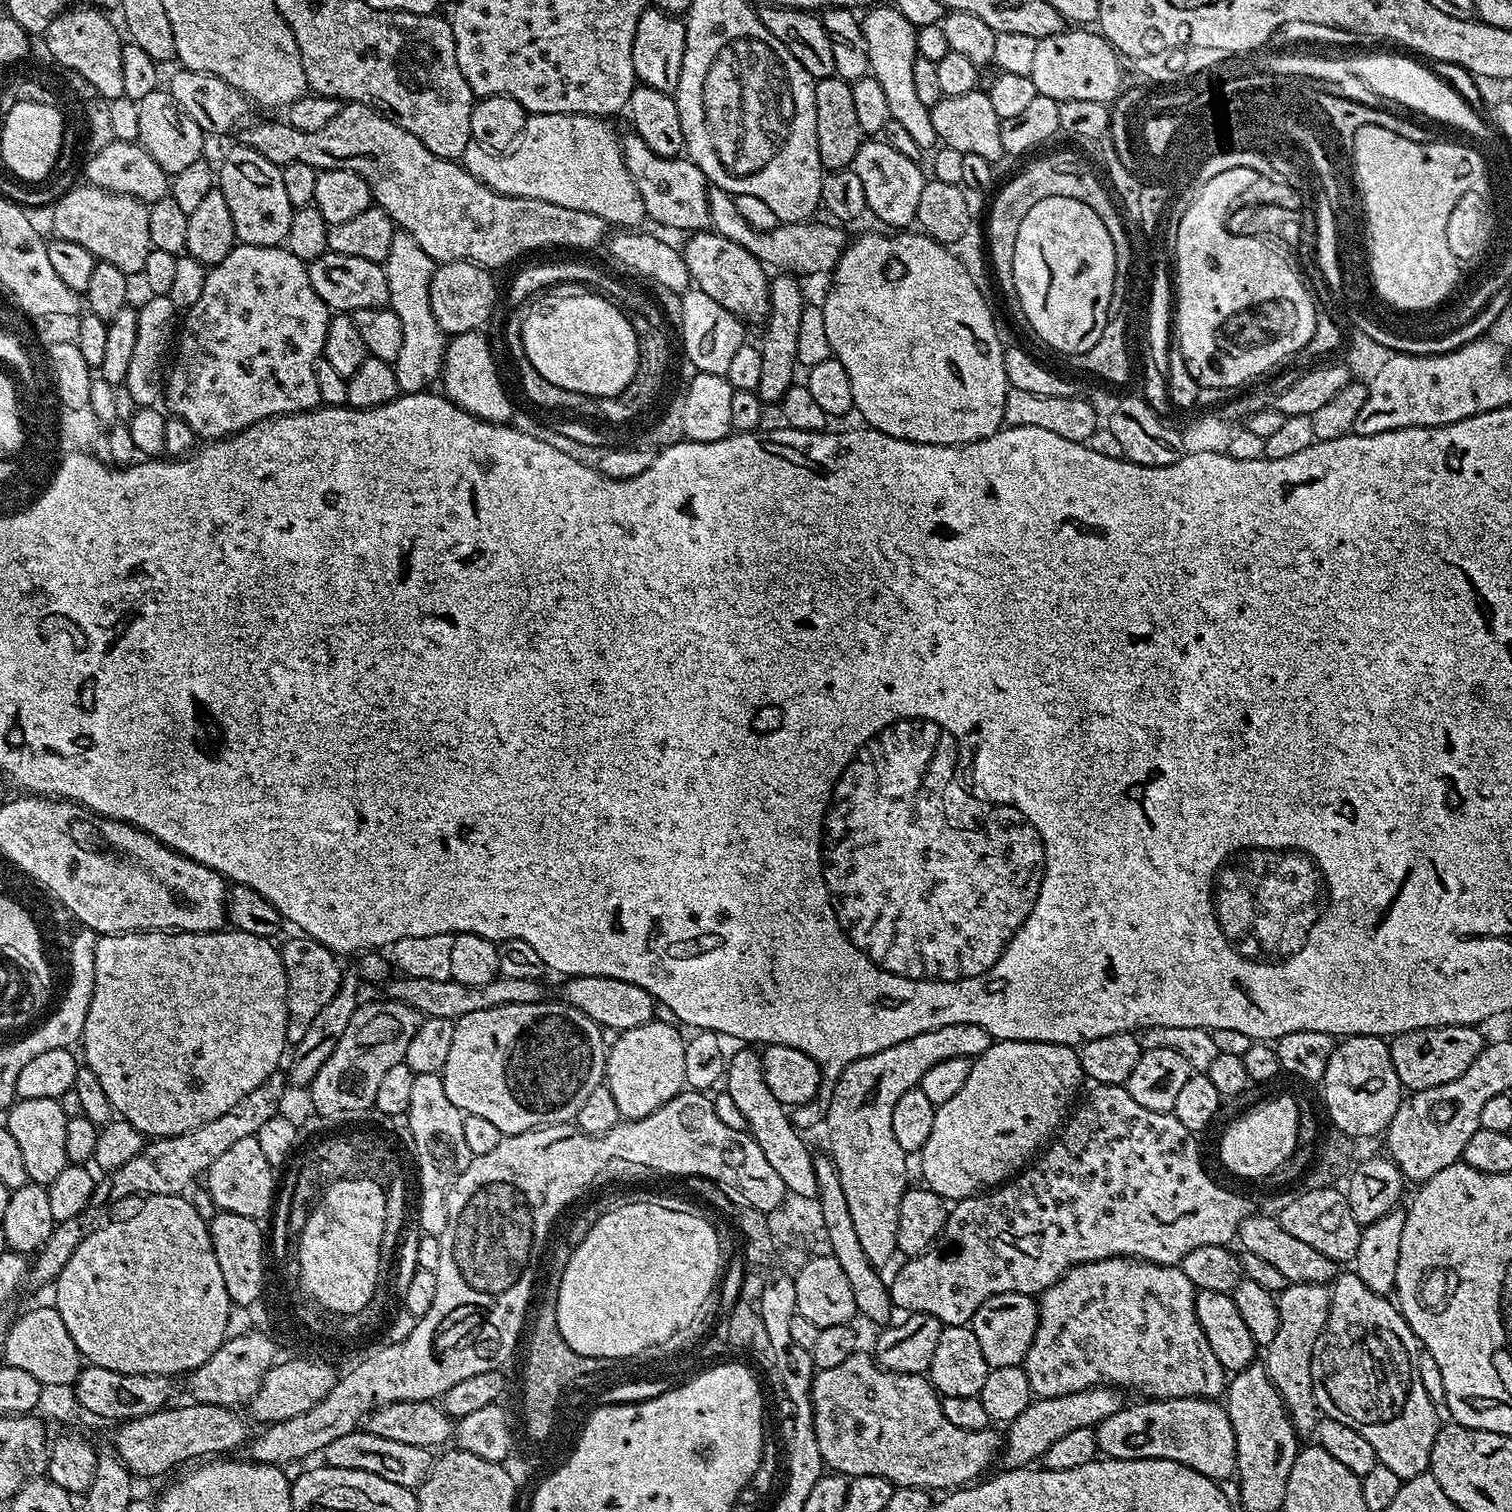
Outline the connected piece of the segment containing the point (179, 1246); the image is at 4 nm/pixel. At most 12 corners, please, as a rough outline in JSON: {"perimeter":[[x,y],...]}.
{"perimeter":[[184,1194],[101,1223],[54,1282],[88,1364],[175,1378],[234,1303]]}

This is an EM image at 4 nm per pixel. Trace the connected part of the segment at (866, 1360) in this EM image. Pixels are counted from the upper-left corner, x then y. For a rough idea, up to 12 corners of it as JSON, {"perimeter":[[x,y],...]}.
{"perimeter":[[857,1350],[812,1377],[833,1473],[956,1490],[1002,1448],[927,1375]]}

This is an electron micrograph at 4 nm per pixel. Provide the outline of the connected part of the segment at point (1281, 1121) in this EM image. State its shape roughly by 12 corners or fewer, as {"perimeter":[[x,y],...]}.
{"perimeter":[[1298,1100],[1246,1109],[1220,1136],[1221,1162],[1268,1177],[1297,1147]]}

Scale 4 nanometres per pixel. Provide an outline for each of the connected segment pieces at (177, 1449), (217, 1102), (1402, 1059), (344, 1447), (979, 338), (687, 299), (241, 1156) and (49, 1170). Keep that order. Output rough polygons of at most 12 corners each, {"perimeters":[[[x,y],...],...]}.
{"perimeters":[[[184,1402],[125,1420],[114,1451],[160,1476],[249,1439],[239,1411]],[[267,936],[97,939],[83,1063],[148,1138],[286,1056]],[[1447,1024],[1391,1037],[1409,1093],[1454,1082],[1486,1046],[1479,1027]],[[357,1430],[334,1438],[329,1468],[366,1470],[416,1490],[429,1449]],[[925,234],[849,243],[822,300],[867,427],[1004,424],[992,308]],[[710,294],[680,300],[680,340],[696,372],[727,376],[745,321]],[[254,1136],[206,1173],[221,1212],[260,1220],[276,1196],[274,1166]],[[50,1097],[17,1099],[6,1126],[26,1174],[49,1186],[69,1165],[69,1113]]]}

